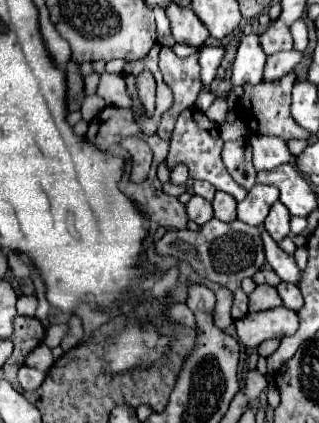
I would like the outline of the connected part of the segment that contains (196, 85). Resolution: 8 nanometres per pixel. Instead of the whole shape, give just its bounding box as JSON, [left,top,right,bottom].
[158,47,204,141]

